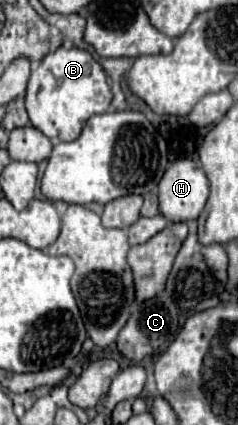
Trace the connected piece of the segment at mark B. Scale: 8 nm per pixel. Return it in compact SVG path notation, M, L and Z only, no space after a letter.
M59 47L55 53L49 53L45 59L41 59L39 65L31 71L25 107L33 127L37 127L49 139L77 139L87 119L91 115L105 113L109 105L111 89L107 83L107 73L85 49Z

